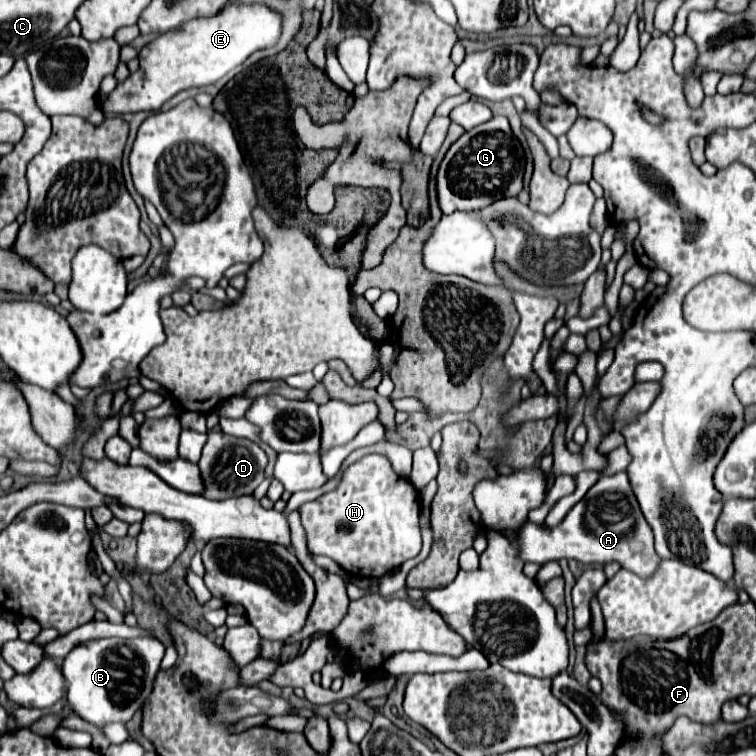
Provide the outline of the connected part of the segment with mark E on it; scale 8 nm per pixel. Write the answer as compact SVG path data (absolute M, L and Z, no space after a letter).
M228 5L220 15L210 19L190 19L180 31L160 35L142 47L138 53L138 71L116 85L102 109L118 115L158 111L178 91L212 85L242 65L254 51L272 47L280 37L280 21L282 17L264 5Z

